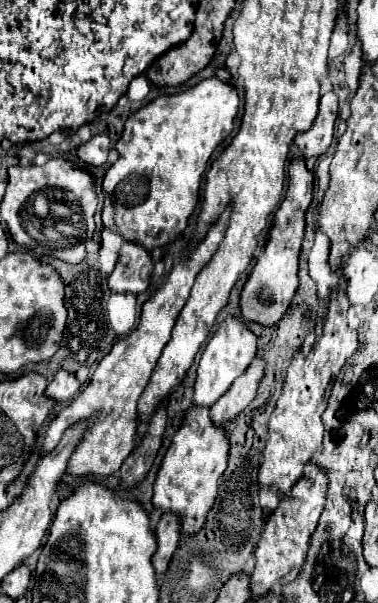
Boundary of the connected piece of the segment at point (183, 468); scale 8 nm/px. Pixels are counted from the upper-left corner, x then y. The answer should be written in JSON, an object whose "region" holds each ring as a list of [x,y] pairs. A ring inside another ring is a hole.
{"region":[[[193,406],[191,412],[185,416],[183,426],[175,432],[173,442],[169,450],[165,452],[163,464],[157,472],[157,480],[153,484],[153,506],[159,508],[163,514],[157,528],[157,550],[153,554],[153,566],[157,574],[163,574],[169,566],[169,560],[179,544],[179,532],[183,536],[193,536],[197,530],[203,528],[207,520],[207,512],[211,510],[215,498],[217,498],[217,486],[219,478],[227,468],[227,456],[229,456],[229,442],[225,438],[225,430],[211,424],[209,420],[209,408],[197,408]],[[173,514],[179,518],[173,518]]]}

